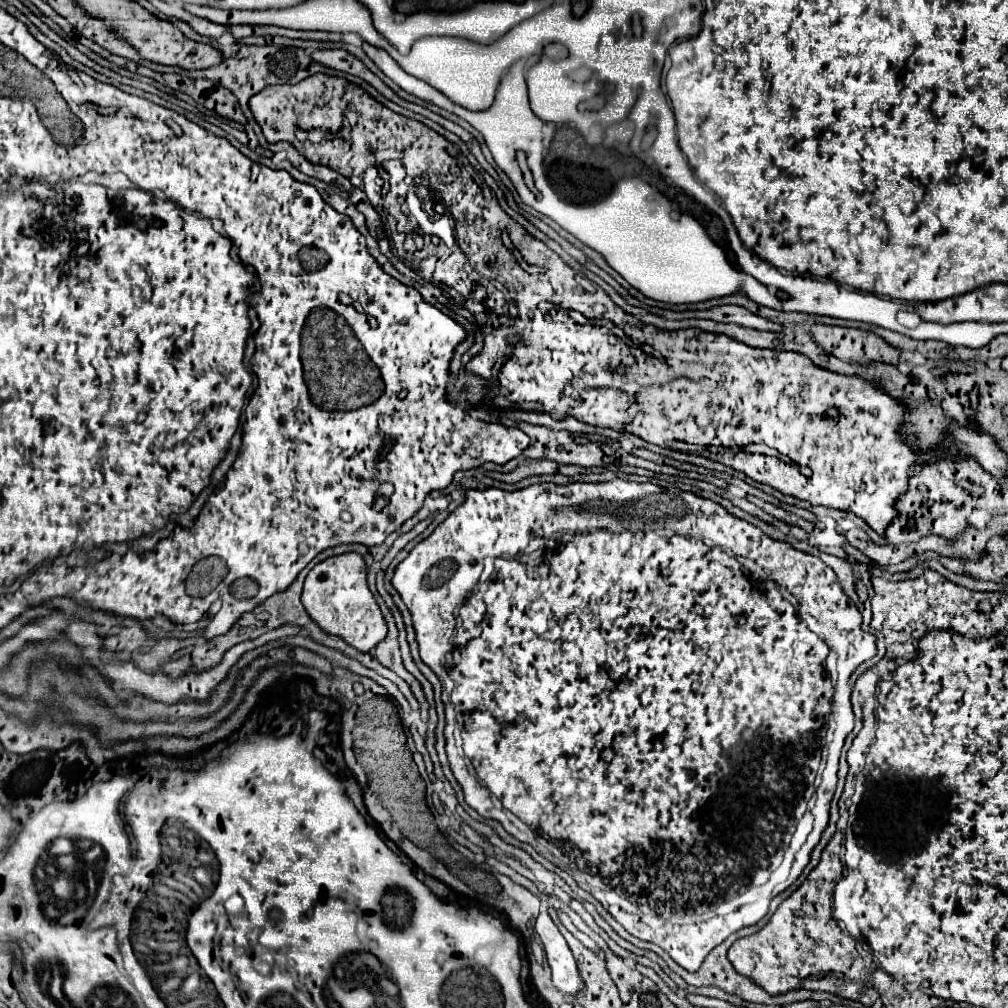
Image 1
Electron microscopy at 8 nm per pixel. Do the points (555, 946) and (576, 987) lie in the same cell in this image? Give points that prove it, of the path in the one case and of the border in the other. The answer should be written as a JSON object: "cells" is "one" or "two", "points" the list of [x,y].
{"cells":"one","points":[[571,972]]}

